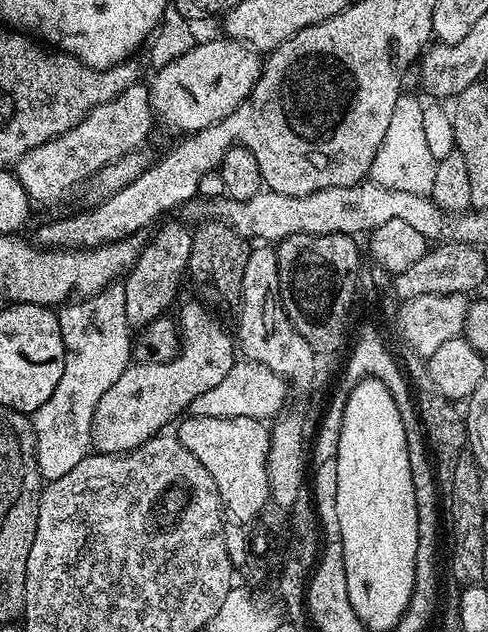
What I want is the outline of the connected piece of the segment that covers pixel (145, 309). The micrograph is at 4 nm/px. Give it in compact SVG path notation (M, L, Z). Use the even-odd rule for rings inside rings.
M166 223L154 236L143 242L138 260L124 275L124 313L131 328L147 327L152 321L163 318L178 295L182 275L187 274L190 266L190 250L194 240L191 228L182 223Z

